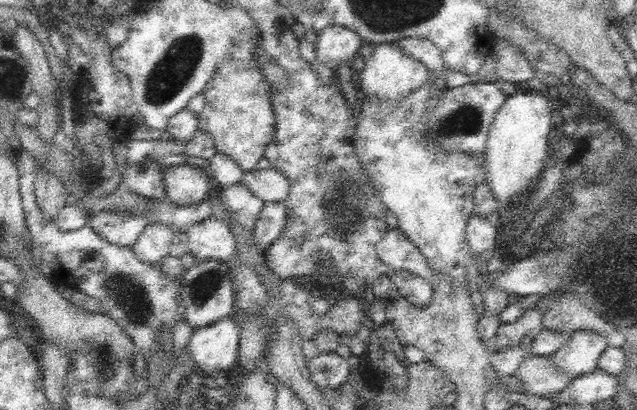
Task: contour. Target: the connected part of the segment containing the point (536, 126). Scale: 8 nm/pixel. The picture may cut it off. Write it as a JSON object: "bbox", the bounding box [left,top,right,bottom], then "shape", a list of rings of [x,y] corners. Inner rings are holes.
{"bbox":[482,90,553,206],"shape":[[[527,90],[508,95],[495,113],[482,157],[487,183],[495,198],[505,206],[521,198],[521,192],[535,186],[535,180],[541,178],[549,160],[547,136],[552,128],[551,118],[553,110],[549,100],[538,92]]]}

